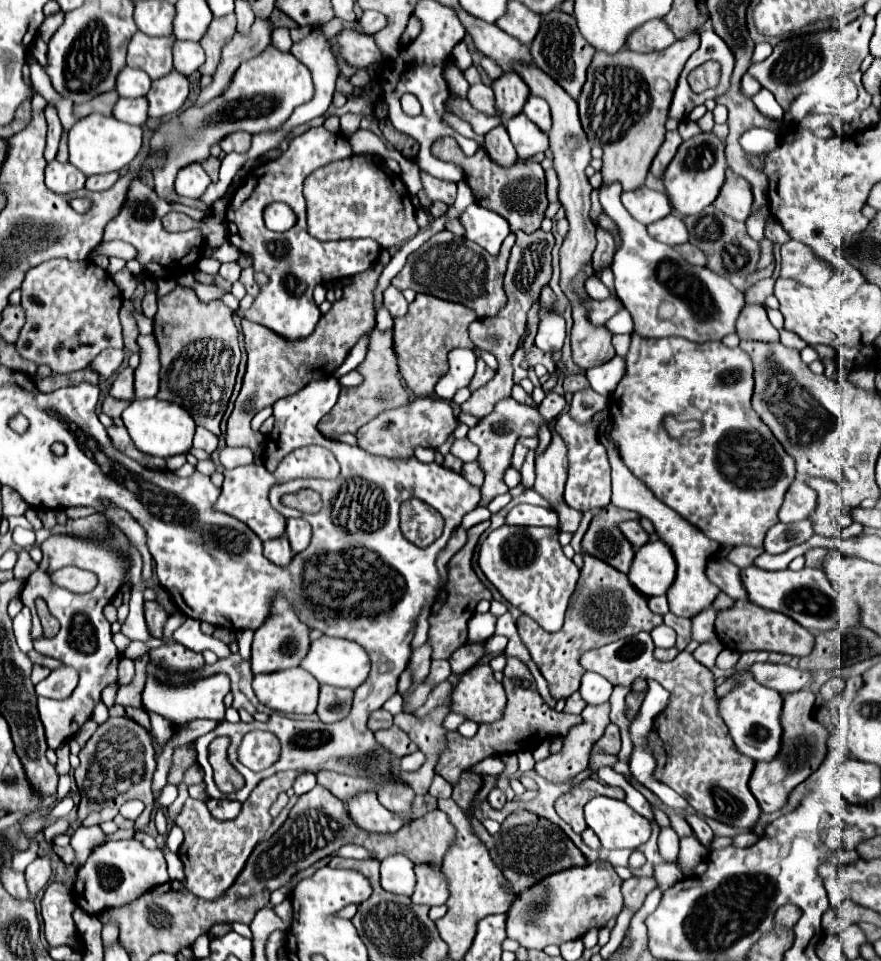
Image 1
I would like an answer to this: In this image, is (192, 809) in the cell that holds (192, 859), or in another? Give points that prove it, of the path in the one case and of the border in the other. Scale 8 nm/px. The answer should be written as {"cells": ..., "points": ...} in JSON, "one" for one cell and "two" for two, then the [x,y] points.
{"cells":"one","points":[[194,834]]}

